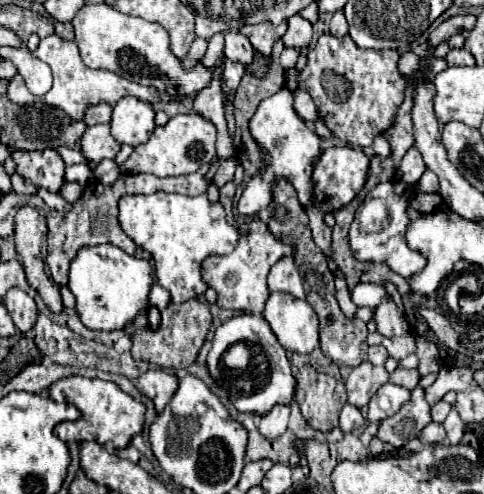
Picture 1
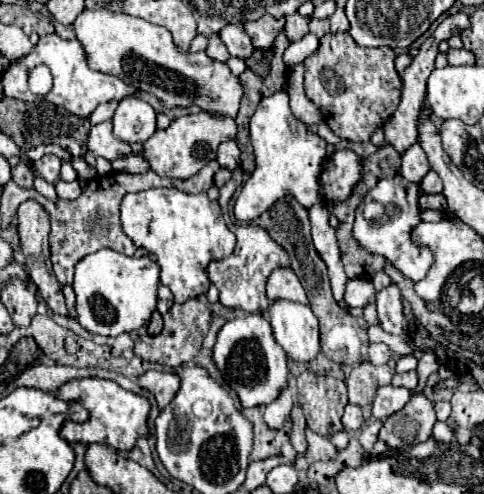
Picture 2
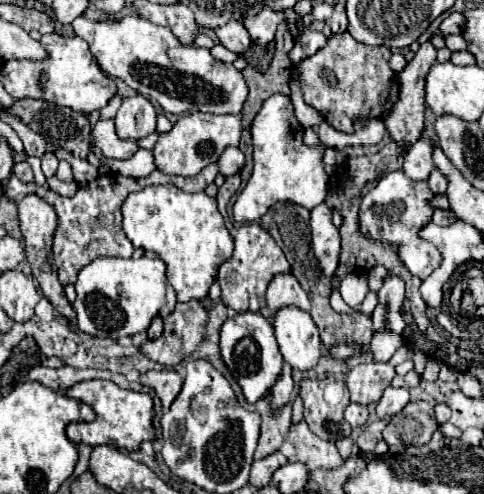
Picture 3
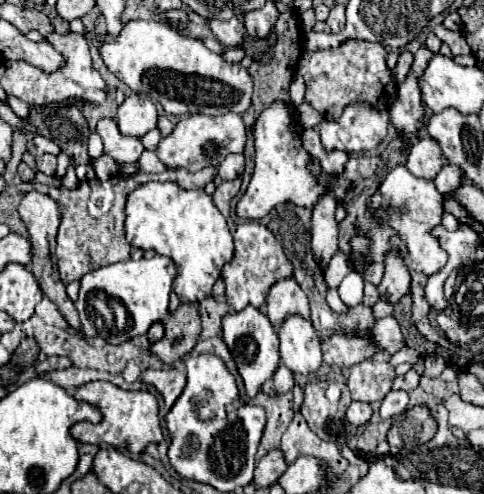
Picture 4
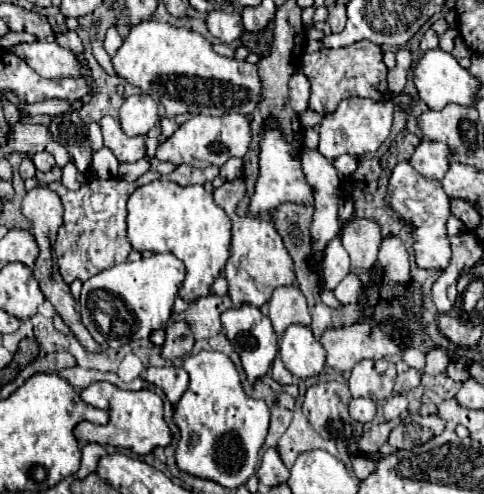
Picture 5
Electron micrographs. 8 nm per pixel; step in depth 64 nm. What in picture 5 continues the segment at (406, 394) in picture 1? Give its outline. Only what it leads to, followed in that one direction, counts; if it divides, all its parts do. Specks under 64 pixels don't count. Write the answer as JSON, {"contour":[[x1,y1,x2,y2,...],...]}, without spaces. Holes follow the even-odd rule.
{"contour":[[402,394,386,400,386,404,384,404,384,418,386,420,402,418,406,414,406,406,408,406,408,402,406,402,406,396,402,396]]}

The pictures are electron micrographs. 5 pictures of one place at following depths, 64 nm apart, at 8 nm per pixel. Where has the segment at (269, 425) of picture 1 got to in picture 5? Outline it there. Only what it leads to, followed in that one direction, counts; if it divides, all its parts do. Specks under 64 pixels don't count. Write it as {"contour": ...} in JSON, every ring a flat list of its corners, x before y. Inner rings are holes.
{"contour":[[276,356,276,360,274,360,274,364,272,364,270,374,272,374,272,378,274,378,276,382,280,382,280,384,290,384,290,382,292,382,292,374,284,368,284,364,282,364,282,360,280,360,278,356]]}

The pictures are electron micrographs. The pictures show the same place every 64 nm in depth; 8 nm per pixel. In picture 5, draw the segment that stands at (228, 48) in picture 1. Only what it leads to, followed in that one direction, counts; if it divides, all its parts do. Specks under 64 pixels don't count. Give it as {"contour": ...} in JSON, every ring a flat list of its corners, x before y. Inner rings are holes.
{"contour":[[212,10,208,12,206,16,206,24,208,24,208,30,214,38,218,38,220,42,234,42,240,38,242,34,242,16,240,12,232,12,232,14,226,14,222,10]]}

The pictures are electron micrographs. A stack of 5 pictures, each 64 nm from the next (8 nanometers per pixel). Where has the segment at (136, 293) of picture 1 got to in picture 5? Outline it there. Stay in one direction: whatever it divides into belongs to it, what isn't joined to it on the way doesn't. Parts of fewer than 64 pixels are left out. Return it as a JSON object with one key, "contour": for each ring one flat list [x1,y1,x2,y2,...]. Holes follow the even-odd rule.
{"contour":[[150,254,146,258,140,258,138,262,124,262,92,276,84,282,80,296,84,326,96,342,102,344,104,340,110,348,120,348,128,342,150,338,154,330,162,328,168,322,174,308,174,300,178,298,180,284,184,282,184,272,184,262,176,256],[98,300,108,302,114,312,102,312,96,304]]}

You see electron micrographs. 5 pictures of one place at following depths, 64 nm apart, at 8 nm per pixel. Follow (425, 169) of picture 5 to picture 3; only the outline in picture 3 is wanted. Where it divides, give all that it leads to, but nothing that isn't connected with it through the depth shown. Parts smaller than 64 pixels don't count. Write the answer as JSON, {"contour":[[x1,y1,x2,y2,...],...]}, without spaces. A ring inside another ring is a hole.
{"contour":[[420,138,416,144,412,144,404,158,404,172,412,180,428,180,430,172,436,168,432,160,434,142,428,138]]}

